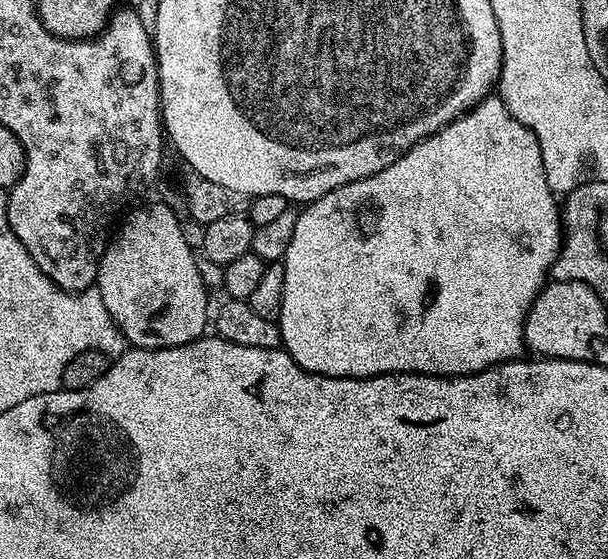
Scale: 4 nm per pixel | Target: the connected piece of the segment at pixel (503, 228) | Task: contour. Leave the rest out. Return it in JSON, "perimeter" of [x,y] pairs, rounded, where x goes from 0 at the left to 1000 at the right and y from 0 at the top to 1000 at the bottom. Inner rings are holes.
{"perimeter":[[[804,172],[720,236],[684,254],[641,301],[595,322],[571,326],[549,343],[505,363],[488,381],[484,422],[465,458],[467,521],[457,581],[464,624],[512,669],[551,676],[607,676],[623,669],[785,669],[822,648],[839,648],[863,631],[862,572],[868,549],[898,510],[924,431],[924,369],[898,329],[891,272],[870,225],[852,222],[819,172]]]}

